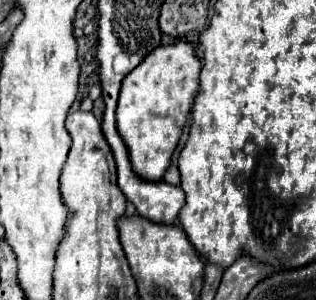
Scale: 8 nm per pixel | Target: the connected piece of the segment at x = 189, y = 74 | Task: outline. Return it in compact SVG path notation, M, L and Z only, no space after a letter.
M184 39L154 49L128 77L116 107L116 129L122 137L132 171L144 181L160 181L170 165L172 153L188 121L194 97L198 93L200 61Z

